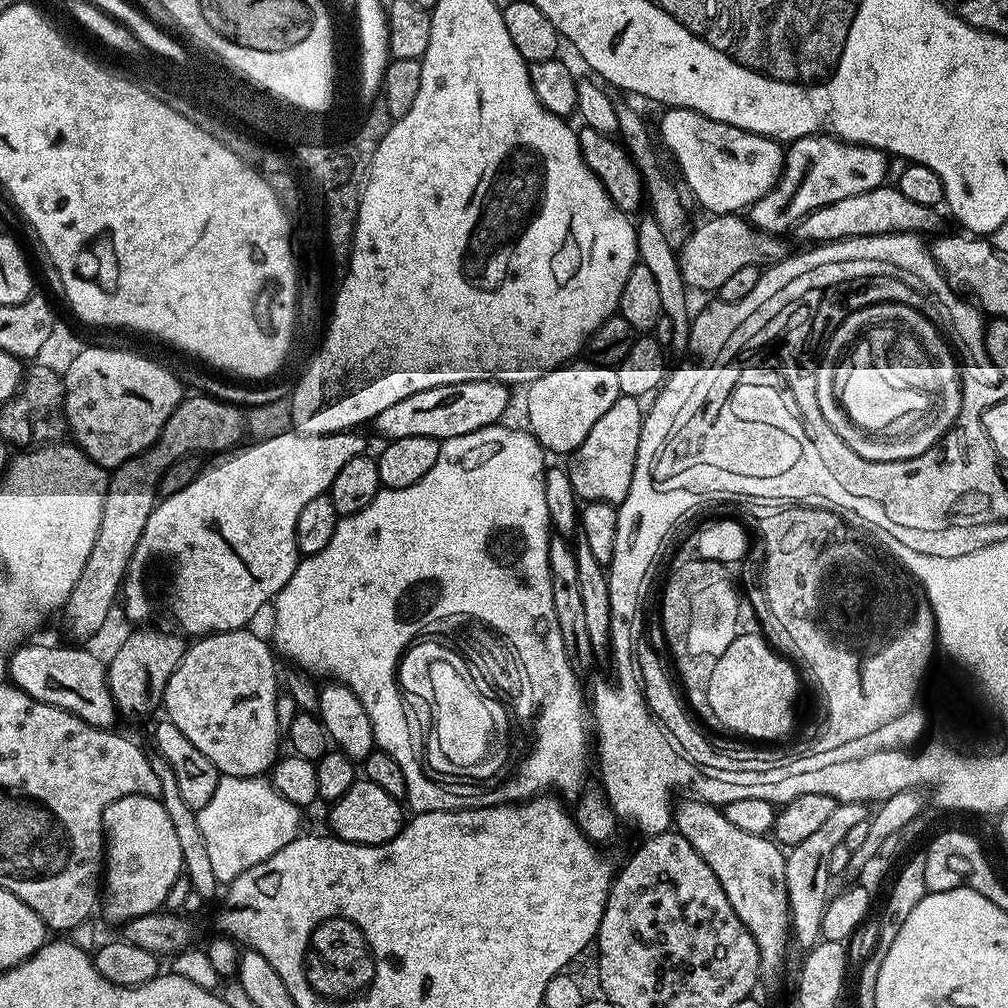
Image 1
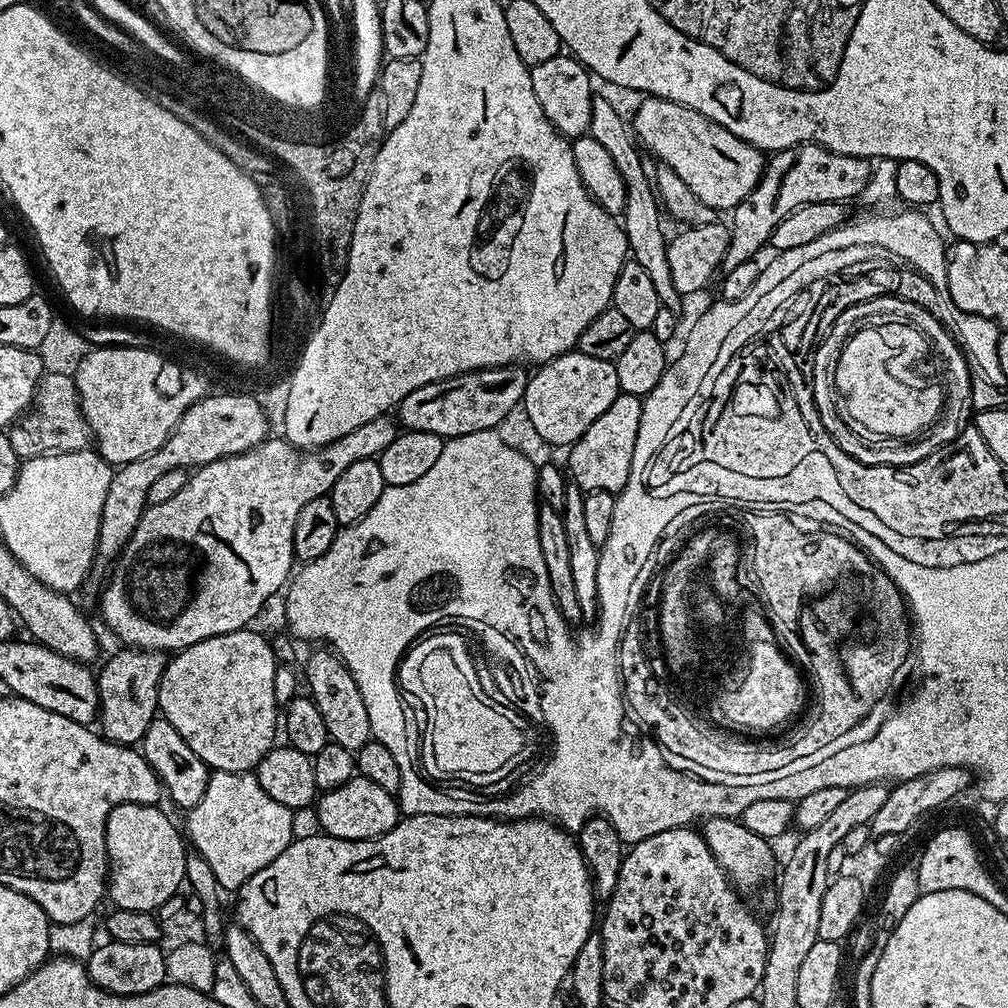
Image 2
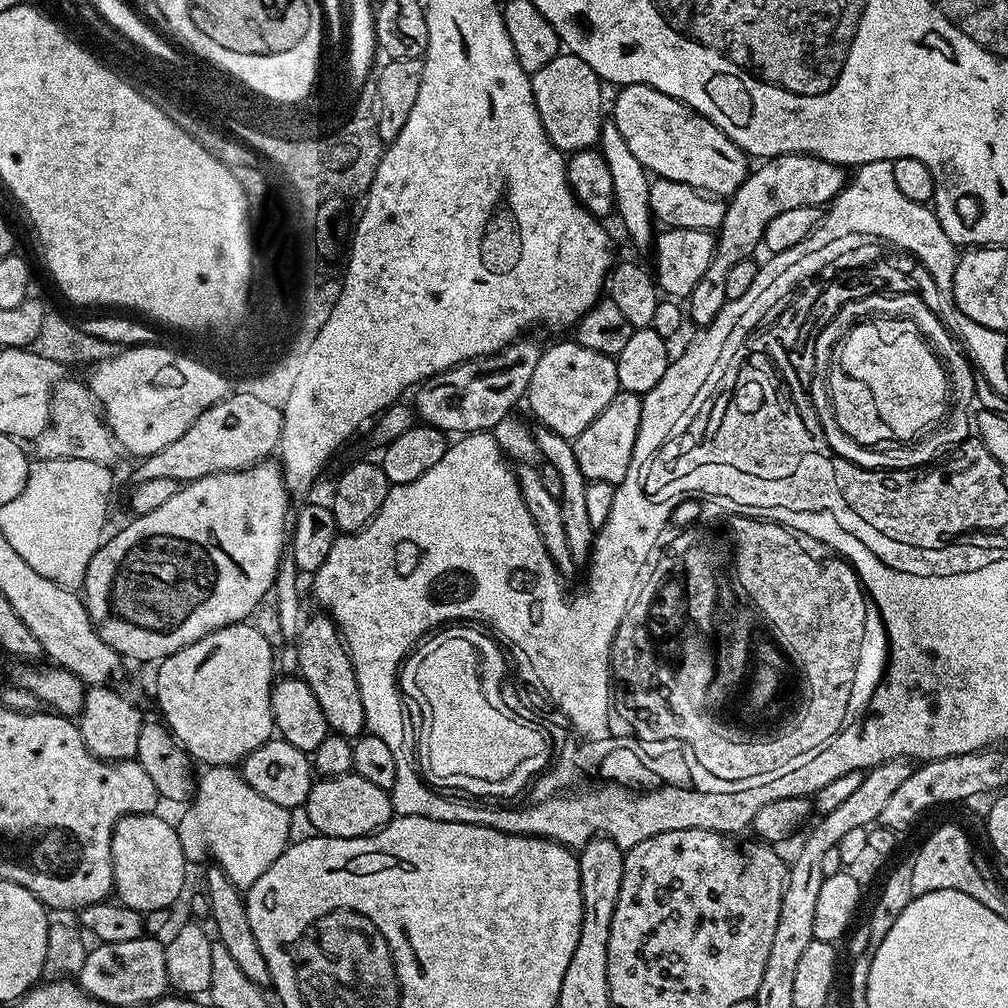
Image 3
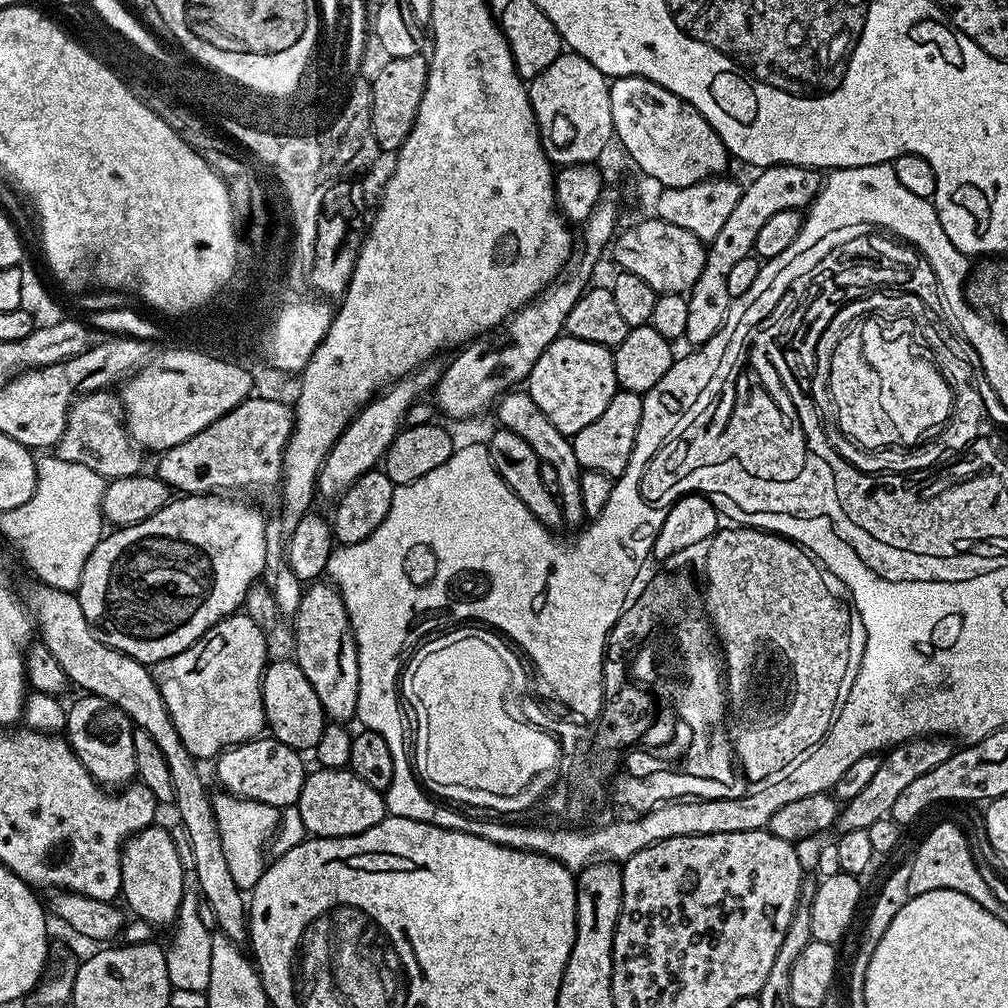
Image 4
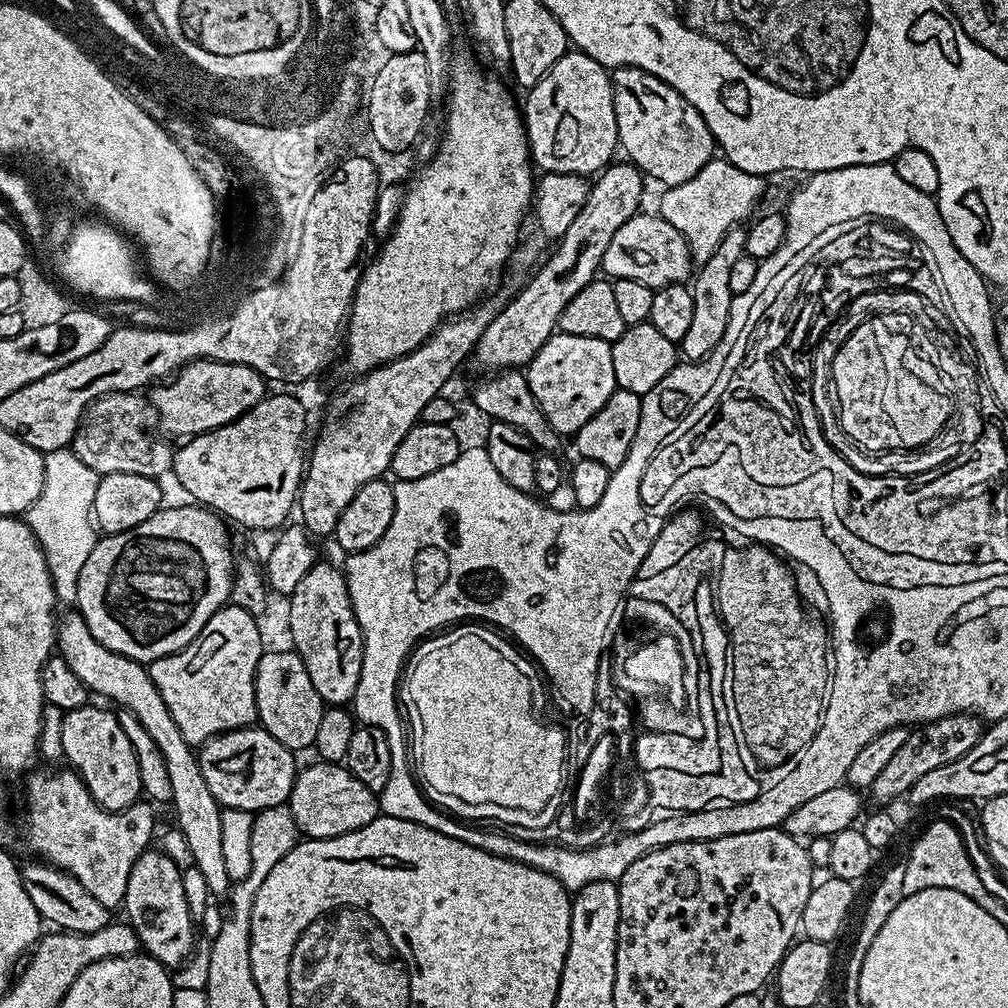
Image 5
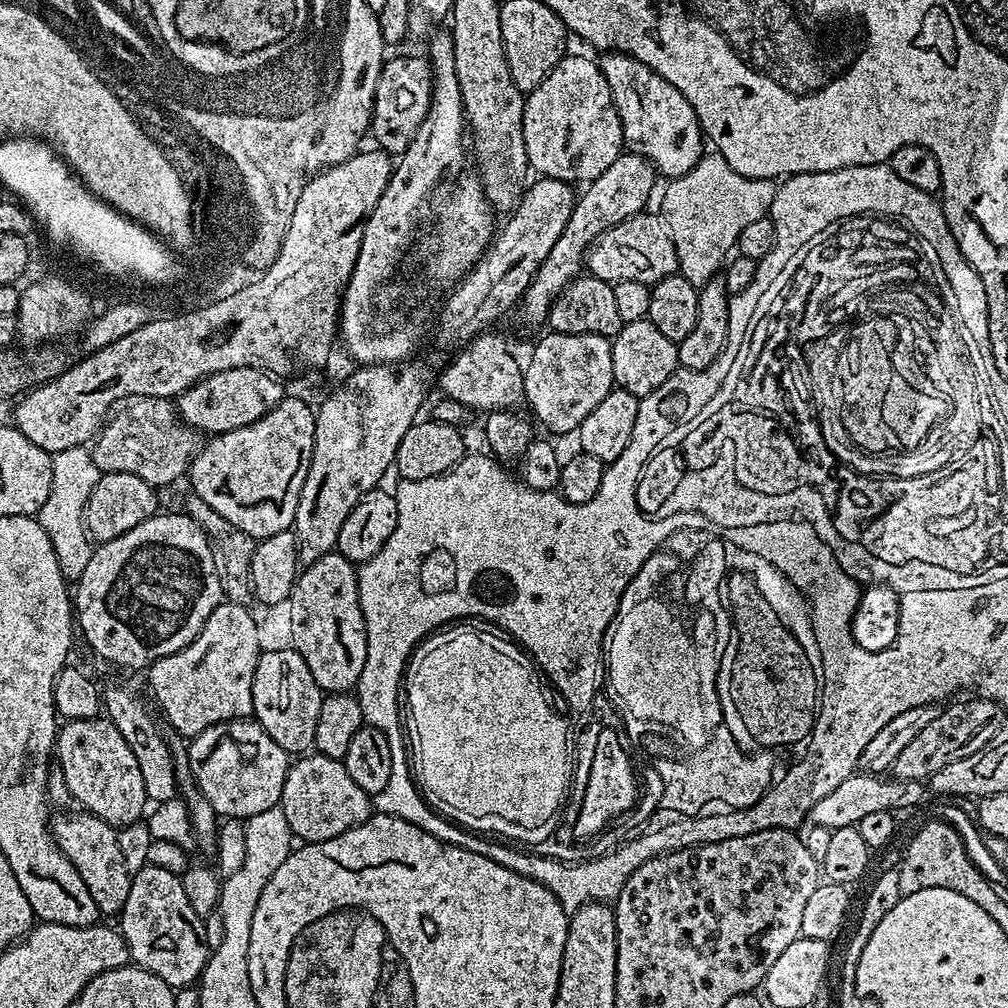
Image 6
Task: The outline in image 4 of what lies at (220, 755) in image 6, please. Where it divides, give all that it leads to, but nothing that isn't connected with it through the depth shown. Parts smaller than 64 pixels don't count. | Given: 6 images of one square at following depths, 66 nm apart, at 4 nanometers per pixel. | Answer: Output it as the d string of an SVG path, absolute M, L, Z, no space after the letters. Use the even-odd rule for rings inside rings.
M257 738L235 744L215 757L216 776L225 793L232 793L243 800L265 803L283 810L296 805L302 794L306 775L305 757L296 749L271 738ZM265 739L265 740L264 740Z

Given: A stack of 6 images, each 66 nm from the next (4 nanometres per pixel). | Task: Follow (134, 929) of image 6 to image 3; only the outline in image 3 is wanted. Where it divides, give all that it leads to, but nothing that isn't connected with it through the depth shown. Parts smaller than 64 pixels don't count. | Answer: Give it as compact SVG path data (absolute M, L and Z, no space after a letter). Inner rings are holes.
M147 812L137 816L123 816L112 831L112 882L119 903L135 912L147 914L154 910L172 908L184 888L184 866L186 859L179 841L177 825L163 820L160 814Z

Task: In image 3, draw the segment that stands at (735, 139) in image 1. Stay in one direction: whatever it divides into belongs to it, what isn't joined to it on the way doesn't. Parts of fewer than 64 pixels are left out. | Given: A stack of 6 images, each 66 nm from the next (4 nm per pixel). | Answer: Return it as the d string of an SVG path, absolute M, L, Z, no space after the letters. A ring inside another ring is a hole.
M625 84L617 92L620 93L610 112L611 119L616 121L618 131L622 138L626 138L626 146L630 146L634 158L638 158L638 162L642 162L642 166L653 177L682 182L717 198L730 198L736 193L738 186L742 186L750 171L750 157L722 129L714 126L714 122L680 100L670 98L670 94L662 94L662 90L654 90L645 84Z

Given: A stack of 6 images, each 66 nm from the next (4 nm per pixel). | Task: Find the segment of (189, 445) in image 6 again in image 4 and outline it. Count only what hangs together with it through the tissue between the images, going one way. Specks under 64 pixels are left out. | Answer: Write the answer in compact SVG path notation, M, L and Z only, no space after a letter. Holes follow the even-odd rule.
M112 390L86 392L72 401L68 408L66 430L62 430L62 438L55 446L54 455L62 458L66 464L86 466L89 472L97 472L108 480L134 476L141 471L141 449L132 443L128 435L124 405Z

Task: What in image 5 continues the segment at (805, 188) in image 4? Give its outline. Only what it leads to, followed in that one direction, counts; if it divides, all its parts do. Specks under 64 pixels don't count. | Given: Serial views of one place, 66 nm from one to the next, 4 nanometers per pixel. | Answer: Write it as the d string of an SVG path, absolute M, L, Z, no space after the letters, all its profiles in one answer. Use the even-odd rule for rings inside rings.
M737 226L729 230L726 238L718 242L718 250L706 258L706 262L695 269L690 280L692 297L694 298L694 315L690 321L690 330L686 330L686 338L678 342L679 351L685 361L704 360L722 342L722 334L726 334L726 326L730 322L730 306L732 291L730 290L730 269L734 262L744 256L746 246L746 231Z

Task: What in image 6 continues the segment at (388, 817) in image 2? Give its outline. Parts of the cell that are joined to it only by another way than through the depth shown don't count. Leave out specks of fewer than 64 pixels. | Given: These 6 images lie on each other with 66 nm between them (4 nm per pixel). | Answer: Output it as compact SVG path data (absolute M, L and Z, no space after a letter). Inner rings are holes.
M304 754L289 763L279 806L286 814L293 837L309 844L329 840L364 824L374 812L368 793L350 778L350 774L346 774L344 761L319 754Z

